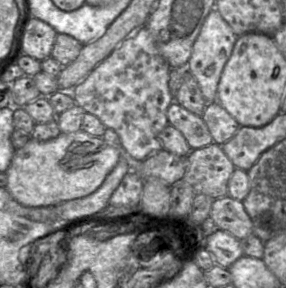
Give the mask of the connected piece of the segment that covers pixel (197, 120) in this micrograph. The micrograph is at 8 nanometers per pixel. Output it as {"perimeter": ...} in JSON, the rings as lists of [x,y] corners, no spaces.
{"perimeter":[[[173,101],[167,109],[168,125],[182,133],[192,150],[213,143],[212,136],[201,116],[195,115]]]}

